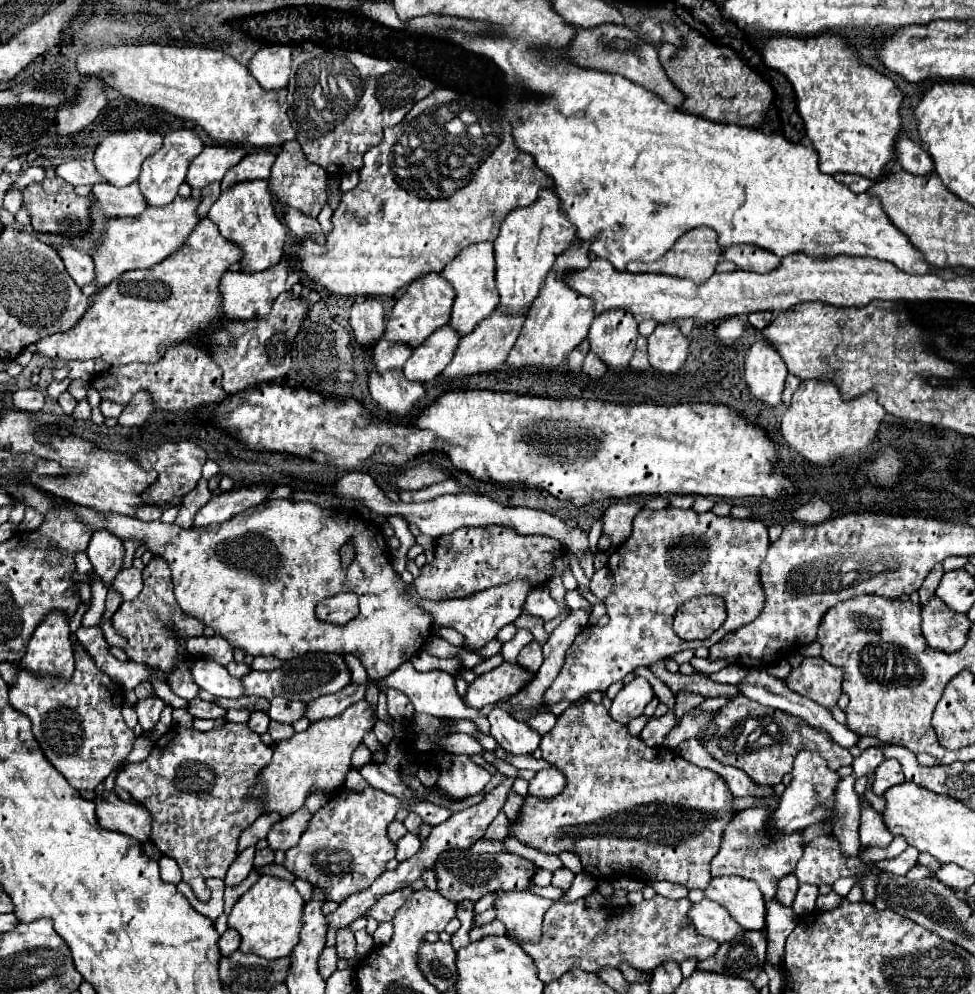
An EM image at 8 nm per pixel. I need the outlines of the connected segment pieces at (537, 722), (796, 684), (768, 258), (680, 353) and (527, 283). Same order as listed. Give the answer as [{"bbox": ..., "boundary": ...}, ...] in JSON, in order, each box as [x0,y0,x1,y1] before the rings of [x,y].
[{"bbox":[528,713,558,733],"boundary":[[[540,713],[540,715],[534,715],[528,719],[528,725],[532,725],[532,729],[540,729],[540,733],[548,733],[554,725],[556,725],[558,717],[552,715],[552,713]]]},{"bbox":[784,657,842,711],"boundary":[[[822,657],[804,659],[800,667],[790,671],[784,683],[792,691],[832,711],[842,695],[842,669],[836,669],[836,665],[824,661]]]},{"bbox":[724,245,782,273],"boundary":[[[732,245],[724,251],[724,257],[732,261],[738,269],[756,273],[768,273],[776,269],[782,261],[774,253],[768,253],[766,249],[760,249],[756,245]]]},{"bbox":[648,323,688,373],"boundary":[[[662,323],[648,337],[648,360],[660,373],[676,373],[688,353],[688,339],[680,333],[678,325]]]},{"bbox":[494,189,576,315],"boundary":[[[542,189],[530,207],[516,207],[508,213],[500,227],[500,235],[494,241],[496,287],[500,293],[498,309],[510,315],[530,309],[556,257],[568,249],[574,235],[576,229],[572,229],[570,221],[560,213],[560,201],[556,201],[556,195],[550,189]]]}]

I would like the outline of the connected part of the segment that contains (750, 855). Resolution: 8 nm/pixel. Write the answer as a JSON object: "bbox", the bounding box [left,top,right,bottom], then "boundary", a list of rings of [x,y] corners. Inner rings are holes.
{"bbox":[710,801,802,899],"boundary":[[[776,801],[770,807],[752,807],[744,809],[732,819],[732,823],[724,829],[724,843],[720,845],[718,855],[710,863],[710,875],[722,877],[722,875],[740,875],[746,879],[752,879],[758,883],[760,891],[766,899],[774,899],[778,879],[792,873],[798,859],[802,857],[802,833],[794,833],[792,837],[780,837],[780,841],[772,841],[772,845],[764,845],[764,839],[758,835],[764,833],[764,817],[776,807]]]}

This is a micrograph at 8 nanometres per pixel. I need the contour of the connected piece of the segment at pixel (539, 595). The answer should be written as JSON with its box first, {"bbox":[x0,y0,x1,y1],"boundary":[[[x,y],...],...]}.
{"bbox":[522,585,568,621],"boundary":[[[540,585],[540,587],[534,587],[524,605],[522,605],[522,613],[528,613],[528,615],[536,615],[536,617],[542,617],[544,621],[550,621],[554,617],[558,617],[564,609],[568,609],[566,605],[558,605],[550,593],[548,593],[548,587],[546,585]]]}

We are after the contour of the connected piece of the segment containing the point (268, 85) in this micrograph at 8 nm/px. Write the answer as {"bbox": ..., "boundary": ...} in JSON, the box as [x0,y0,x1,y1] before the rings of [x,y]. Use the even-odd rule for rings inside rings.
{"bbox":[248,45,290,89],"boundary":[[[268,45],[262,47],[252,55],[248,61],[250,75],[264,87],[264,89],[282,89],[290,77],[290,47],[288,45]]]}

